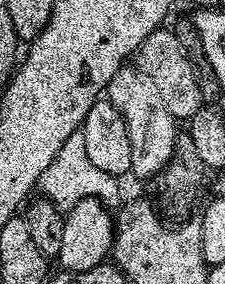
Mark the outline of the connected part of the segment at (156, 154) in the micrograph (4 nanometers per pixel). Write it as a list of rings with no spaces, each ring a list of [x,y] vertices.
[[[123,66],[107,85],[107,99],[121,112],[131,138],[131,172],[139,179],[155,178],[171,162],[175,142],[179,135],[179,121],[167,110],[163,94],[159,94],[155,82],[147,78],[136,66]]]

